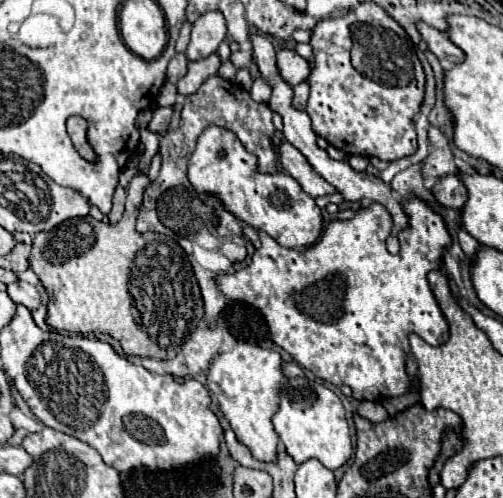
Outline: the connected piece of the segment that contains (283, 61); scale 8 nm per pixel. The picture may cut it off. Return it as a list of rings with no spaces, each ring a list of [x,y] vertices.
[[[292,49],[278,51],[278,69],[280,69],[280,75],[284,77],[284,81],[290,83],[292,87],[306,81],[310,75],[310,63]]]

